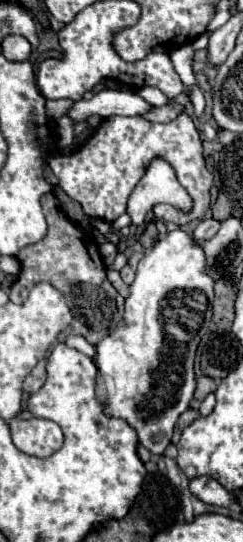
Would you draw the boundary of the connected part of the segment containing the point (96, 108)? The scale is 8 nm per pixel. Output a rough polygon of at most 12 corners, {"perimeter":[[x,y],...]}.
{"perimeter":[[101,90],[67,116],[143,116],[153,106],[129,90]]}

